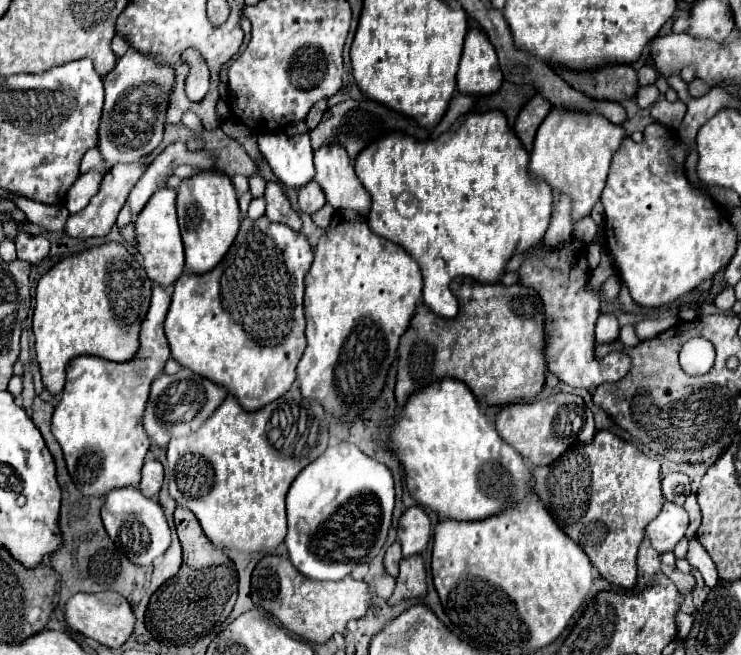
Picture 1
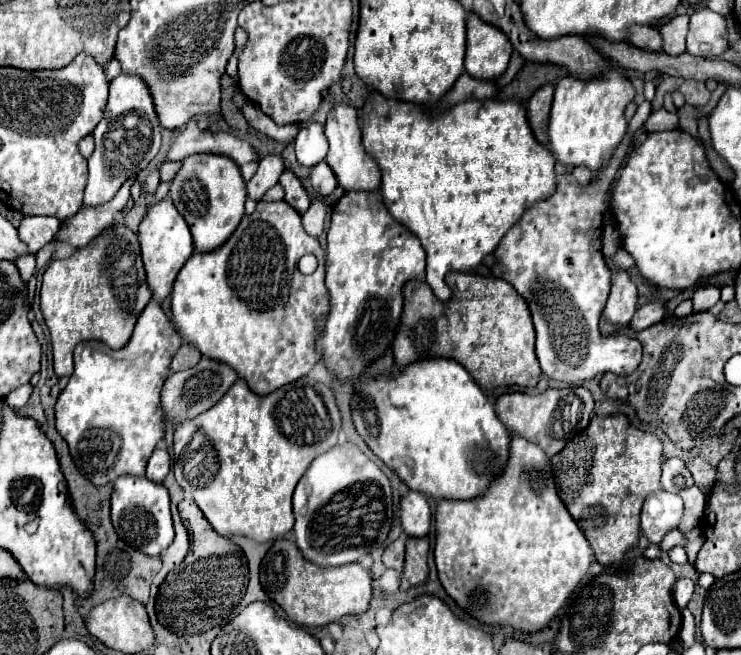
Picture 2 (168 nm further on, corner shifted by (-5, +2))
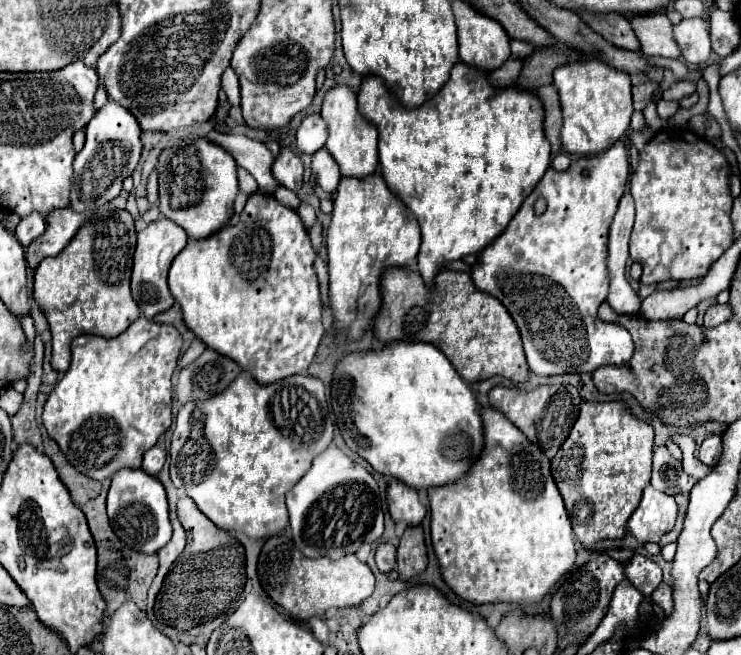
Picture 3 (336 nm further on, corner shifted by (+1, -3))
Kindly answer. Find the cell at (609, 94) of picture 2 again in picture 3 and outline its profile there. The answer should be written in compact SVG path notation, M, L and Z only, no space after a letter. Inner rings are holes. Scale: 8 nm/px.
M591 59L555 69L553 79L553 85L559 91L563 113L559 137L565 153L575 157L593 157L609 149L617 139L625 135L633 113L631 77L627 73L611 69L597 59Z

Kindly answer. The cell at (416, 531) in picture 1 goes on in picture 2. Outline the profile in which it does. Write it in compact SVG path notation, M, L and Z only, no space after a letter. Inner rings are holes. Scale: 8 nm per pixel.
M409 490L399 504L401 514L401 526L407 536L423 538L429 532L431 526L431 508L423 494Z

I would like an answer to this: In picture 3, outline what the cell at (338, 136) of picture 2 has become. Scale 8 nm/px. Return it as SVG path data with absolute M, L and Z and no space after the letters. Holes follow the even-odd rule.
M343 85L333 87L331 91L327 91L327 95L323 99L321 117L325 119L327 131L329 131L325 149L337 161L337 165L341 169L341 177L365 179L365 177L373 175L377 171L377 165L379 165L379 159L377 159L377 129L359 115L357 95L349 87L343 87Z

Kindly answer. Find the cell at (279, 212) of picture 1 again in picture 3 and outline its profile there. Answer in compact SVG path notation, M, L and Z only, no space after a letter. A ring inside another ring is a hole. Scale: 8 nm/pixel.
M281 147L279 157L273 163L273 177L279 181L279 185L299 191L303 183L303 163L301 159L287 147Z

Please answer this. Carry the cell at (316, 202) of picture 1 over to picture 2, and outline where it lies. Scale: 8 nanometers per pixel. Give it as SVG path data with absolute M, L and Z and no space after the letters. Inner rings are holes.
M325 160L313 166L313 172L311 172L309 178L311 178L311 184L313 184L315 192L321 194L321 196L329 196L337 188L337 178L331 172L331 168L327 166Z

